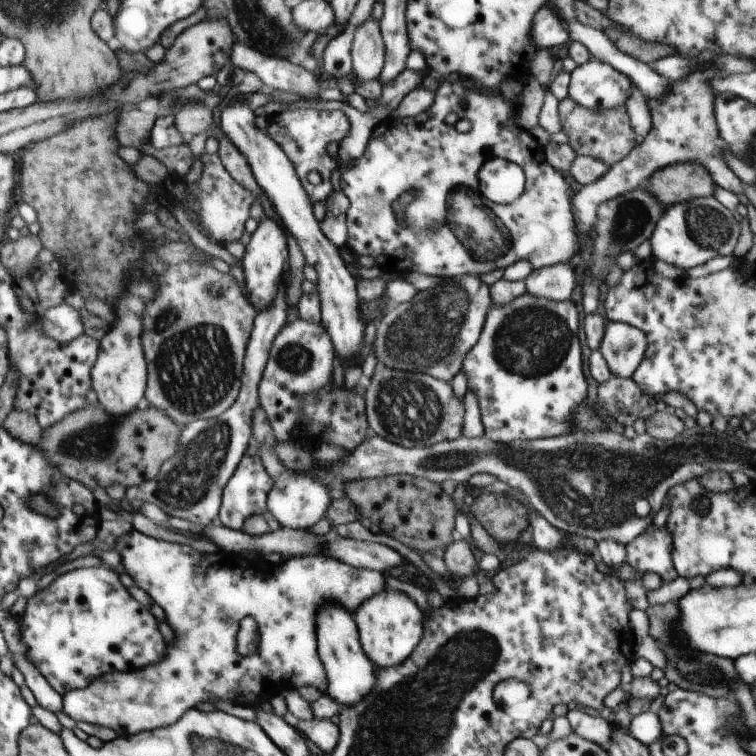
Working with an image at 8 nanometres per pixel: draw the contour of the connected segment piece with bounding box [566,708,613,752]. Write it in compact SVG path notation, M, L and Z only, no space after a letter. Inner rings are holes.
M581 708L567 711L566 718L576 735L599 744L607 752L612 742L612 723L599 717L597 713Z

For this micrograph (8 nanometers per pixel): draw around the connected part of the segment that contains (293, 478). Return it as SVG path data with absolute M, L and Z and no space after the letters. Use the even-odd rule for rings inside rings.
M285 472L276 476L271 492L267 496L268 517L273 516L280 527L290 529L311 528L315 522L324 516L330 498L327 495L328 488L312 475L293 472Z

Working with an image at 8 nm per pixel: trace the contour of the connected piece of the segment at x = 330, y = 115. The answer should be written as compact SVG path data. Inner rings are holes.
M297 108L292 110L281 111L268 117L268 126L266 133L269 138L276 142L281 150L288 155L295 167L297 178L303 184L305 192L308 194L309 200L321 202L327 200L331 196L331 172L335 170L335 164L327 154L325 154L325 146L333 140L343 140L349 134L350 124L347 117L338 110L314 110L313 108ZM309 172L317 172L321 181L318 184L311 184L307 180Z

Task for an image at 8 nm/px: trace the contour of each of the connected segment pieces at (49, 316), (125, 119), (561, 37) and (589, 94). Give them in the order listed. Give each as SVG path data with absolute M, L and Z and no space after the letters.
M66 303L45 312L44 329L49 338L60 343L71 342L85 332L79 309Z
M132 109L120 114L119 125L116 126L116 137L122 146L139 146L145 136L154 129L158 114L145 113Z
M544 6L532 18L532 42L537 49L551 48L567 42L568 32L558 22L553 6Z
M589 59L570 72L568 97L588 109L613 109L623 105L630 80L603 61Z

